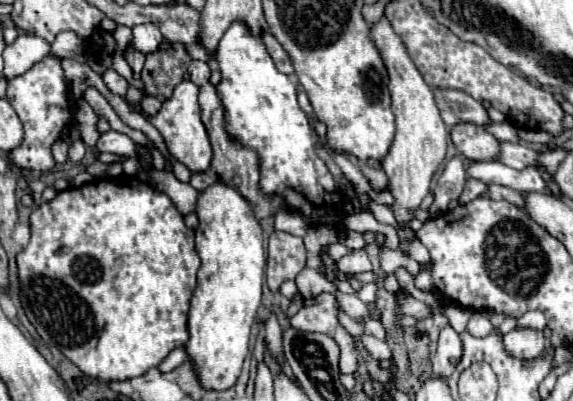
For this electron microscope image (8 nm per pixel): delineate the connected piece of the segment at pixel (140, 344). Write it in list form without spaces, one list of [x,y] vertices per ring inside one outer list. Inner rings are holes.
[[[105,177],[89,181],[81,187],[69,187],[49,203],[41,203],[31,213],[31,241],[27,247],[17,255],[17,271],[19,271],[19,289],[21,289],[21,305],[25,309],[27,319],[37,329],[39,337],[51,345],[57,347],[69,361],[73,361],[87,377],[101,379],[101,381],[125,381],[143,375],[151,367],[157,367],[169,351],[175,347],[181,347],[189,341],[187,333],[187,313],[189,313],[189,301],[195,289],[195,275],[199,269],[199,255],[195,251],[193,243],[193,229],[185,227],[183,215],[177,211],[173,201],[153,189],[149,183],[137,179],[137,177]]]

